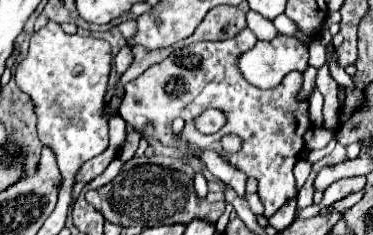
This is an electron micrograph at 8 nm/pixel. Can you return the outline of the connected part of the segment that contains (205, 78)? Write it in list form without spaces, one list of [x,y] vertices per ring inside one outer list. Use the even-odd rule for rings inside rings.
[[[245,28],[239,36],[231,38],[231,40],[223,40],[223,42],[195,42],[191,46],[185,46],[177,52],[173,52],[171,56],[167,56],[163,62],[147,68],[139,78],[131,80],[127,86],[125,86],[125,98],[119,106],[119,114],[121,118],[131,124],[141,136],[153,136],[157,140],[161,140],[163,144],[173,144],[173,147],[178,148],[184,157],[197,158],[195,156],[195,150],[212,149],[216,151],[220,156],[223,156],[231,166],[243,170],[247,176],[253,176],[259,180],[259,196],[261,196],[261,202],[265,206],[265,216],[271,218],[281,206],[285,206],[289,200],[293,200],[297,196],[297,186],[295,186],[295,176],[293,176],[293,166],[297,162],[297,156],[301,154],[303,150],[303,134],[305,130],[297,130],[299,124],[307,124],[309,128],[309,120],[307,120],[307,102],[299,104],[297,102],[297,94],[301,90],[301,78],[303,74],[301,72],[289,72],[283,82],[275,88],[271,88],[269,92],[265,90],[259,90],[255,86],[251,86],[243,74],[239,72],[239,66],[237,66],[237,60],[243,52],[251,50],[255,44],[255,36],[249,28]],[[207,108],[217,108],[217,110],[223,110],[227,122],[225,126],[217,132],[217,134],[211,134],[211,136],[205,136],[201,134],[197,128],[195,128],[195,118],[207,110]],[[181,116],[185,122],[187,122],[187,130],[181,133],[179,138],[175,138],[172,132],[169,132],[169,126],[173,122],[173,118]],[[225,134],[235,134],[243,140],[241,148],[237,152],[225,152],[221,146],[221,138]]]

